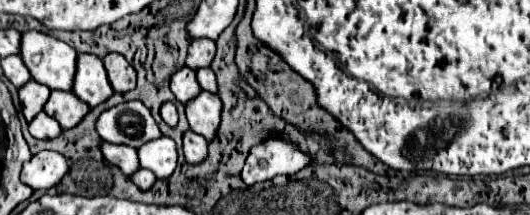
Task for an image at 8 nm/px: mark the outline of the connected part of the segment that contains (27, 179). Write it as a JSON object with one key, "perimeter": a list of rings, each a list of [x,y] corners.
{"perimeter":[[[41,150],[33,154],[33,158],[27,164],[23,164],[21,180],[33,190],[47,190],[55,186],[67,170],[69,166],[59,152]]]}

